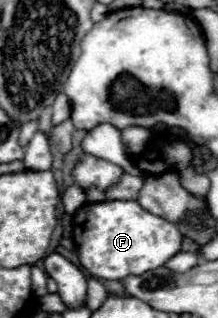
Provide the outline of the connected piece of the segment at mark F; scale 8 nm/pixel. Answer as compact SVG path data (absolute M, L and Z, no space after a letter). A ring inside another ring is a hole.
M136 201L88 203L74 215L74 245L80 265L98 279L122 281L128 275L142 275L162 267L180 251L182 235L178 227L158 215L148 213Z

